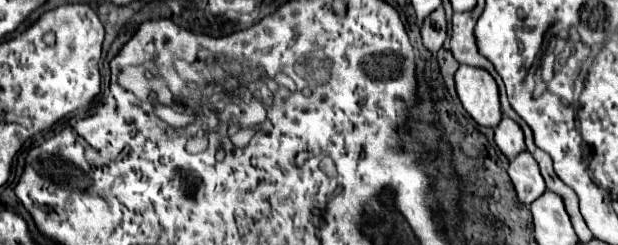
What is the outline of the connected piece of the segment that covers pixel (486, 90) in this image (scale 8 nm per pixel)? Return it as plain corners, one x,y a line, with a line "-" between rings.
461,64
455,74
455,84
457,96
473,120
481,126
495,128
503,114
499,104
499,88
493,76
483,68

